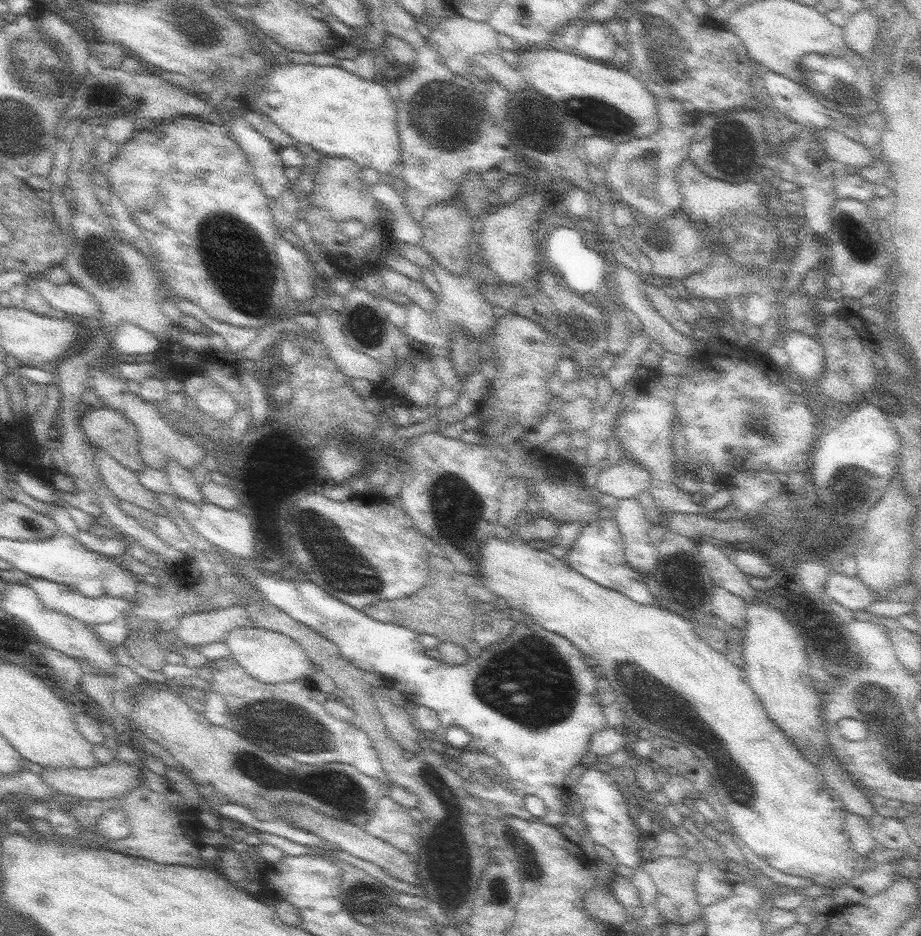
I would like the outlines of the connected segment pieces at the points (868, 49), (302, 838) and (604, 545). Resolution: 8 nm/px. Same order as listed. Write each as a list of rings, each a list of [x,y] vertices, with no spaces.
[[[849,8],[849,22],[845,28],[845,42],[847,46],[867,58],[873,52],[877,32],[879,32],[879,22],[871,14],[869,8]]]
[[[221,804],[221,806],[215,810],[215,814],[219,814],[221,818],[231,818],[233,824],[245,824],[245,826],[253,828],[255,832],[257,832],[257,830],[259,830],[259,832],[269,832],[269,834],[275,834],[275,836],[283,836],[283,838],[287,838],[287,840],[291,840],[291,842],[295,842],[295,844],[309,846],[309,848],[317,848],[323,858],[329,858],[329,860],[337,862],[337,866],[341,864],[341,862],[337,860],[337,856],[331,854],[331,852],[333,852],[333,846],[331,846],[327,840],[319,838],[317,834],[313,834],[313,832],[309,832],[309,830],[297,828],[297,826],[293,826],[293,824],[281,820],[281,818],[279,818],[279,820],[269,820],[269,818],[257,820],[249,810],[241,808],[241,806],[237,806],[237,804]]]
[[[613,518],[611,520],[595,520],[595,524],[585,524],[585,528],[573,542],[573,546],[563,562],[569,564],[579,574],[587,576],[589,580],[593,580],[605,588],[621,592],[637,604],[645,604],[645,606],[655,604],[655,596],[653,596],[655,588],[647,588],[649,580],[645,580],[641,574],[637,574],[633,568],[629,568],[629,564],[625,560],[623,534]]]

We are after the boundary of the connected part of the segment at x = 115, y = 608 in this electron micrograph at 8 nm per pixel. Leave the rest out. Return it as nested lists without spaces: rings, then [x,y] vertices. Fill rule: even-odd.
[[[29,576],[21,584],[27,584],[37,592],[43,608],[55,610],[59,614],[67,614],[87,626],[107,624],[111,620],[117,620],[119,616],[123,616],[135,606],[135,602],[129,602],[125,598],[111,598],[111,596],[89,598],[65,584],[33,578],[33,576]]]

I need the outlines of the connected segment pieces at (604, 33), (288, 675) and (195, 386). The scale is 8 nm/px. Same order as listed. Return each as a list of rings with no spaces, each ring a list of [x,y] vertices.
[[[593,20],[583,28],[583,32],[575,44],[575,52],[579,50],[577,52],[579,56],[587,56],[597,62],[609,62],[611,56],[617,54],[619,46],[621,44],[617,44],[617,40],[611,36],[605,22],[601,24],[601,22]]]
[[[243,626],[243,628],[233,628],[223,640],[227,650],[231,652],[231,658],[255,680],[263,684],[287,684],[287,682],[299,682],[311,676],[311,660],[303,652],[297,640],[265,630],[265,628],[255,628],[255,626]]]
[[[201,374],[189,376],[183,382],[183,392],[187,398],[193,398],[197,402],[197,408],[203,414],[209,414],[213,420],[223,420],[227,424],[229,418],[237,412],[235,398],[223,386]]]

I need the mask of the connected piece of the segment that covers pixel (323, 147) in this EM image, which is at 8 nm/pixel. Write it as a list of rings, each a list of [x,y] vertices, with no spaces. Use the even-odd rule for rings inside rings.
[[[291,60],[291,64],[271,62],[269,74],[263,76],[259,88],[247,96],[245,102],[249,102],[253,110],[269,116],[293,140],[313,146],[315,152],[333,158],[351,158],[361,172],[373,168],[379,176],[393,176],[399,170],[401,144],[397,128],[397,104],[389,98],[385,88],[387,84],[383,84],[381,78],[365,80],[339,66],[313,66]]]

